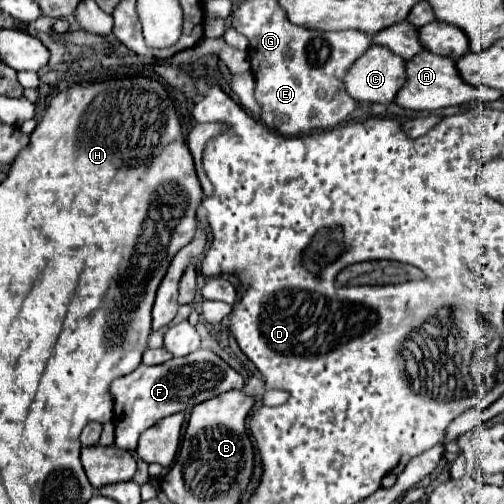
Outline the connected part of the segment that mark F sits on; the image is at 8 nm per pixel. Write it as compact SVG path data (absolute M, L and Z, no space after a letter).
M196 350L184 358L172 358L158 366L140 364L134 372L116 378L110 384L110 392L114 398L112 422L116 426L114 442L118 442L118 446L124 450L134 450L140 434L148 430L152 424L156 424L160 418L166 418L176 412L186 412L192 406L228 390L242 390L242 386L244 378L212 350Z

